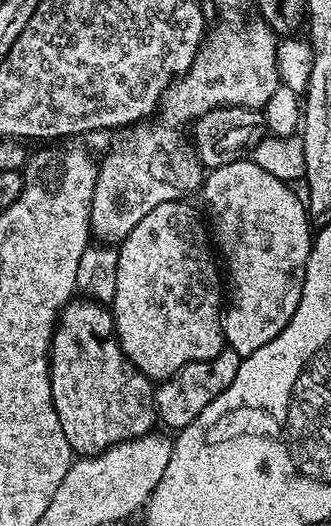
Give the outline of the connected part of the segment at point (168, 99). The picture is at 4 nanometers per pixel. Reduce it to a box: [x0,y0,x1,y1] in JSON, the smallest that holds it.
[90,18,281,242]

